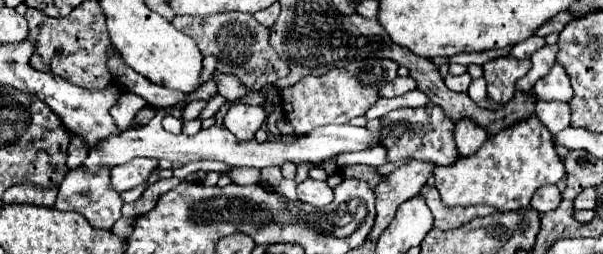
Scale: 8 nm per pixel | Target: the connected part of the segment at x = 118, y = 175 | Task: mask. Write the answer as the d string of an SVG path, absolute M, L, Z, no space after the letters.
M131 159L129 163L117 165L115 169L111 169L111 185L115 191L127 191L133 189L141 183L145 183L145 179L151 175L151 171L157 165L143 165L147 163L147 159Z

